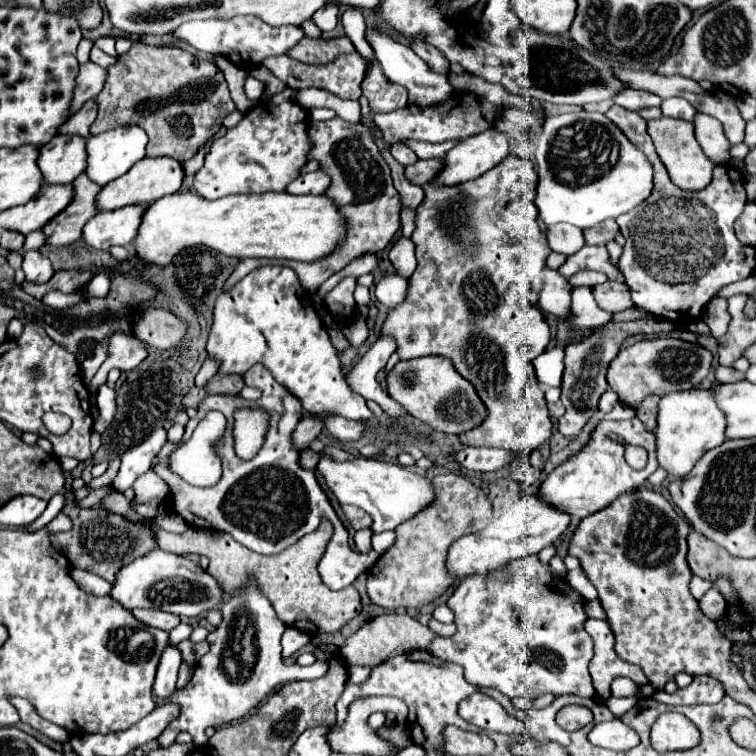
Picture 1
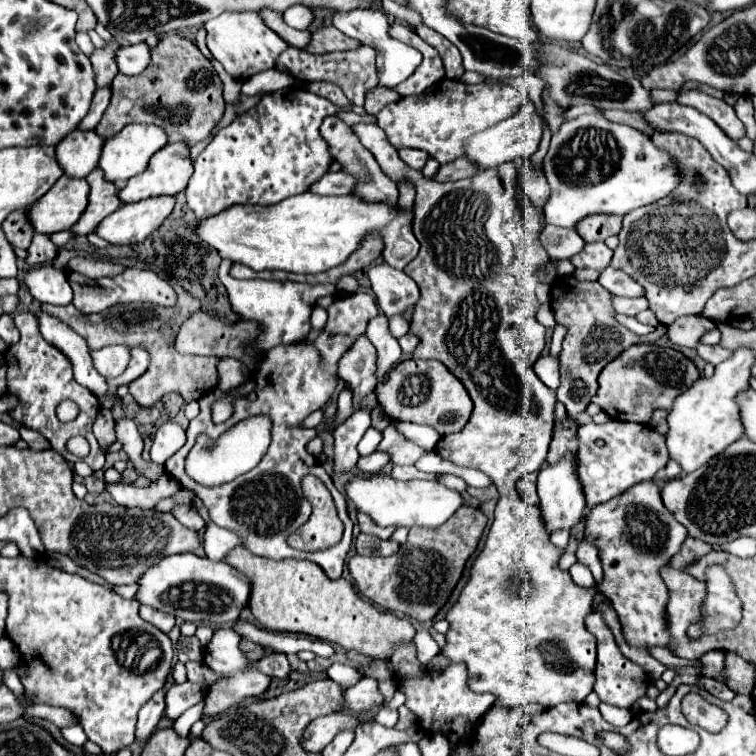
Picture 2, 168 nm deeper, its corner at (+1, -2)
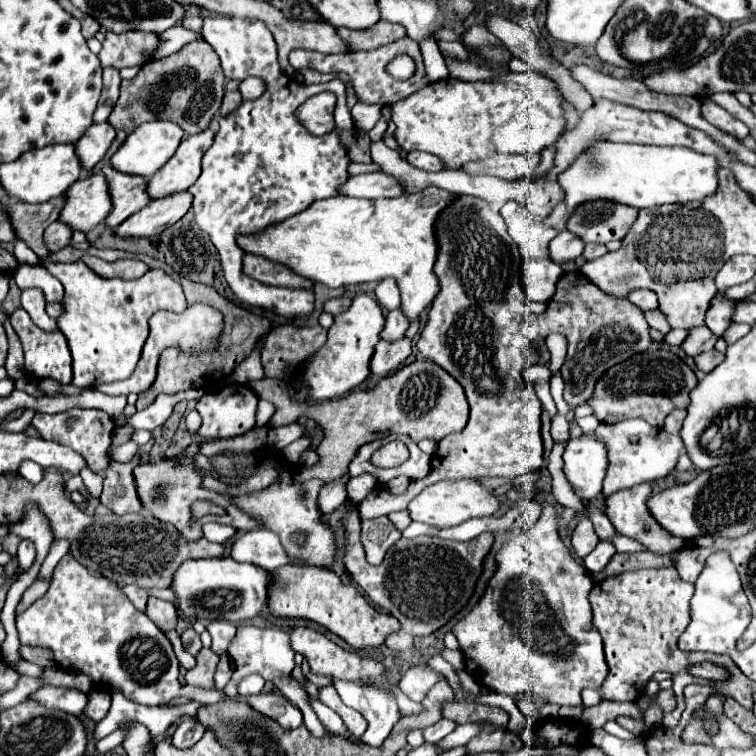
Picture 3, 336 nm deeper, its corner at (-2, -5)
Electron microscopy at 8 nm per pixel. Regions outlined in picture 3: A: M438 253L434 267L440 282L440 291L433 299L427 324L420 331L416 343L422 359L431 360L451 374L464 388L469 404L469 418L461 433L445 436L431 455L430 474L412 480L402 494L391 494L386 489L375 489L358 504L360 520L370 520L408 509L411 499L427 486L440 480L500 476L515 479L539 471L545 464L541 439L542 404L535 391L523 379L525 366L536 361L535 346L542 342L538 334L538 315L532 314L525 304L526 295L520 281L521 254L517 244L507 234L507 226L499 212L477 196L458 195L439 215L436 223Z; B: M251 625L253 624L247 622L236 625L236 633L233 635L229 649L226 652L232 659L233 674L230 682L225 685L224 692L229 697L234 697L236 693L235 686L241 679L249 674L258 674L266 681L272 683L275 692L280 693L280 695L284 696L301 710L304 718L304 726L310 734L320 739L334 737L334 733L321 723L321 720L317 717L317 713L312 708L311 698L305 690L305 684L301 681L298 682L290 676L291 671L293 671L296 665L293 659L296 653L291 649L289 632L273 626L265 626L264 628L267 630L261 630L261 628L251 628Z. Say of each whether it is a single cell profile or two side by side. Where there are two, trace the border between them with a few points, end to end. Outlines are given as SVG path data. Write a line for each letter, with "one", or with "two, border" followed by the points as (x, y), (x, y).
A: one
B: one

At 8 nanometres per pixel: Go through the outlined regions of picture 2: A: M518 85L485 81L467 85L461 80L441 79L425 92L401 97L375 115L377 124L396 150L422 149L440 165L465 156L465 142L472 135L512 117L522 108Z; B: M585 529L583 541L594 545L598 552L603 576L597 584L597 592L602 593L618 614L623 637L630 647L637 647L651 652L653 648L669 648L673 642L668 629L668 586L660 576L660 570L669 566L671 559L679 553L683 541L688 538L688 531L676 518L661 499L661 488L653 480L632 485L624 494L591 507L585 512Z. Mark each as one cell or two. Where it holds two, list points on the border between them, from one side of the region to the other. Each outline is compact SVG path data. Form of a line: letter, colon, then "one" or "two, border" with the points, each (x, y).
A: one
B: one

